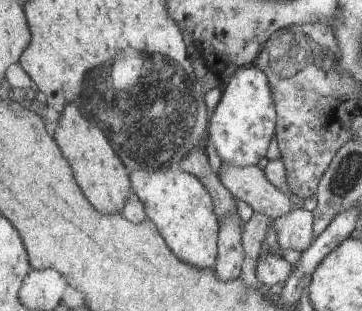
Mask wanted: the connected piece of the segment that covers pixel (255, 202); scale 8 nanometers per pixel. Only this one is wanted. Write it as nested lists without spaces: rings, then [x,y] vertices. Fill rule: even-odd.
[[[225,161],[222,164],[221,175],[223,184],[232,192],[239,200],[246,202],[254,213],[265,213],[274,219],[287,214],[293,207],[293,202],[288,196],[283,194],[281,190],[273,186],[267,180],[266,172],[256,165],[239,166]]]

